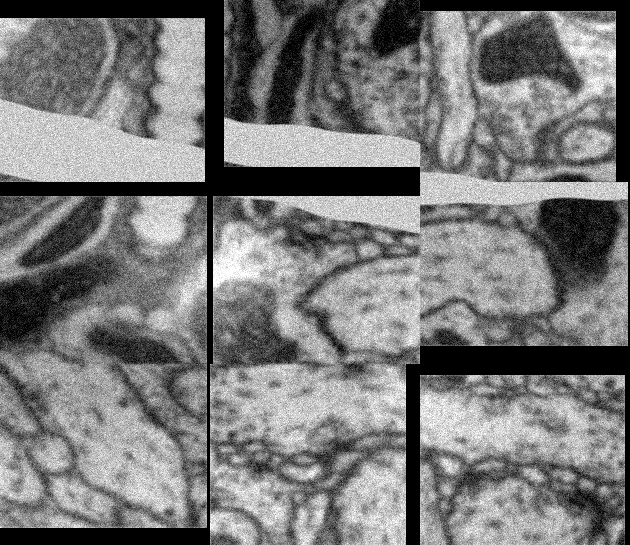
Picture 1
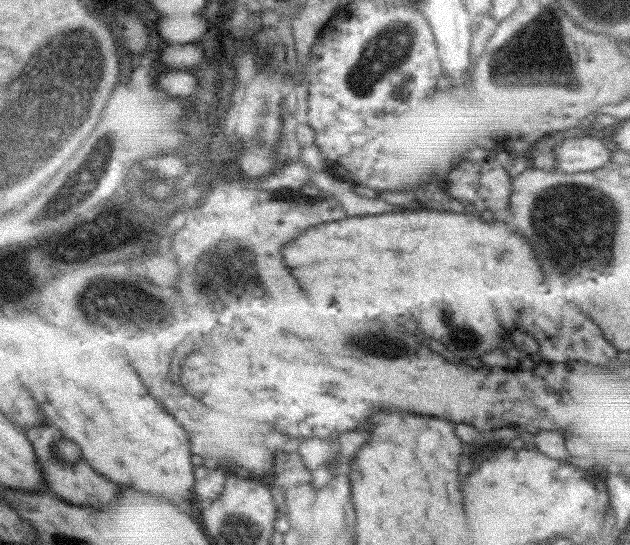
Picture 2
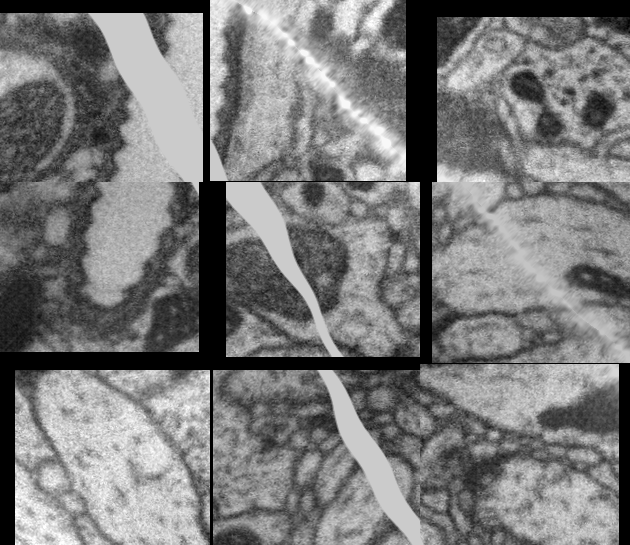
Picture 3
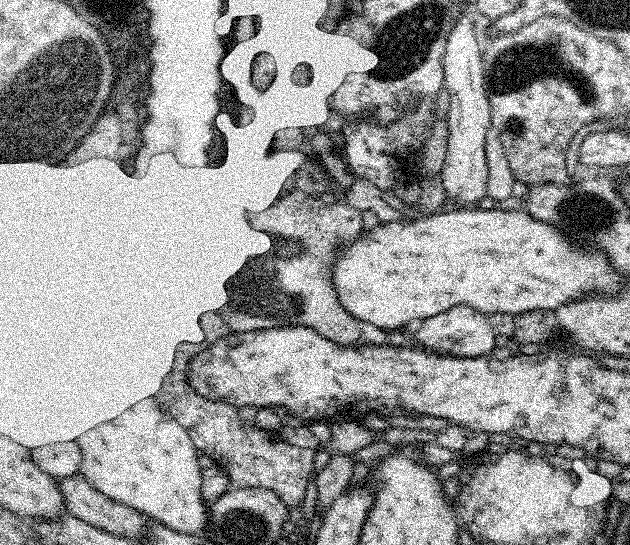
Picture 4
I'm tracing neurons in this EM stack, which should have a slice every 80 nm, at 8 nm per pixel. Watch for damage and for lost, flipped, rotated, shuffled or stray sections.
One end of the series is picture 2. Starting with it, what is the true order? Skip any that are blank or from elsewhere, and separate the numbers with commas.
2, 1, 4, 3

